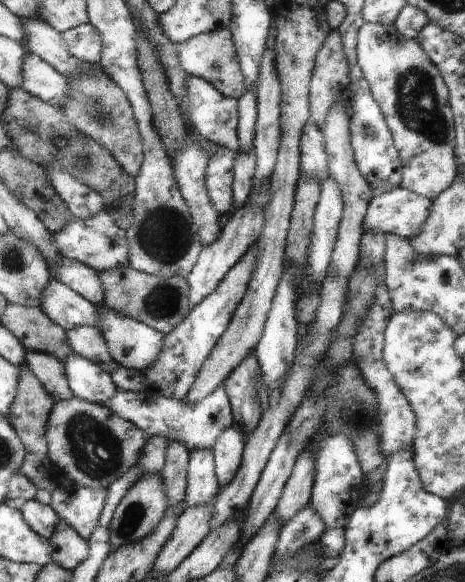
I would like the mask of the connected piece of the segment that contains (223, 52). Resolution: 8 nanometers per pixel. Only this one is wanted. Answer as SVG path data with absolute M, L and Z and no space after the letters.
M220 28L212 32L199 34L183 43L176 43L176 52L180 66L188 75L210 81L224 96L239 98L247 92L246 81L239 64L239 54L236 52L234 37L229 28Z

